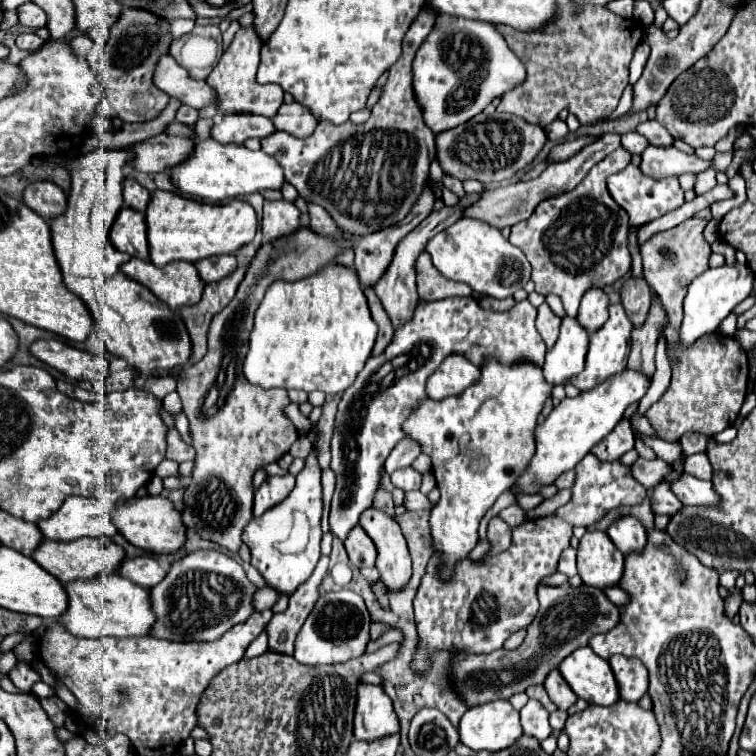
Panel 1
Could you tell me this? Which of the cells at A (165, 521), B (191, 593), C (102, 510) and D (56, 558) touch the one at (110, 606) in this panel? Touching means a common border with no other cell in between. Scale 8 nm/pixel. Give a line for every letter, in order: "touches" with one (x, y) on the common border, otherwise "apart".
A: apart
B: touches (153, 611)
C: apart
D: touches (89, 578)

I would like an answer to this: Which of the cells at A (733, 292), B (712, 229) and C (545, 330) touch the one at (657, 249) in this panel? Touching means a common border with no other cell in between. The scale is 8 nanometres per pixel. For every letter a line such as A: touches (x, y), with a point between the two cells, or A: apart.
A: touches (684, 299)
B: touches (704, 236)
C: apart

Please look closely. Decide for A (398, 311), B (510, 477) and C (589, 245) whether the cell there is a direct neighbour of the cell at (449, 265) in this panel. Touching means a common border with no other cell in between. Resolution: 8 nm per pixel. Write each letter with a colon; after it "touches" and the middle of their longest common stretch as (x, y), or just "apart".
A: touches (441, 231)
B: apart
C: touches (524, 254)

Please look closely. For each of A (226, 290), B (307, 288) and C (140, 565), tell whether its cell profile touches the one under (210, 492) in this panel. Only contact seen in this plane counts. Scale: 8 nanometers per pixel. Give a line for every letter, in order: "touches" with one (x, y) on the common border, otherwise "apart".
A: touches (214, 317)
B: touches (252, 329)
C: apart

